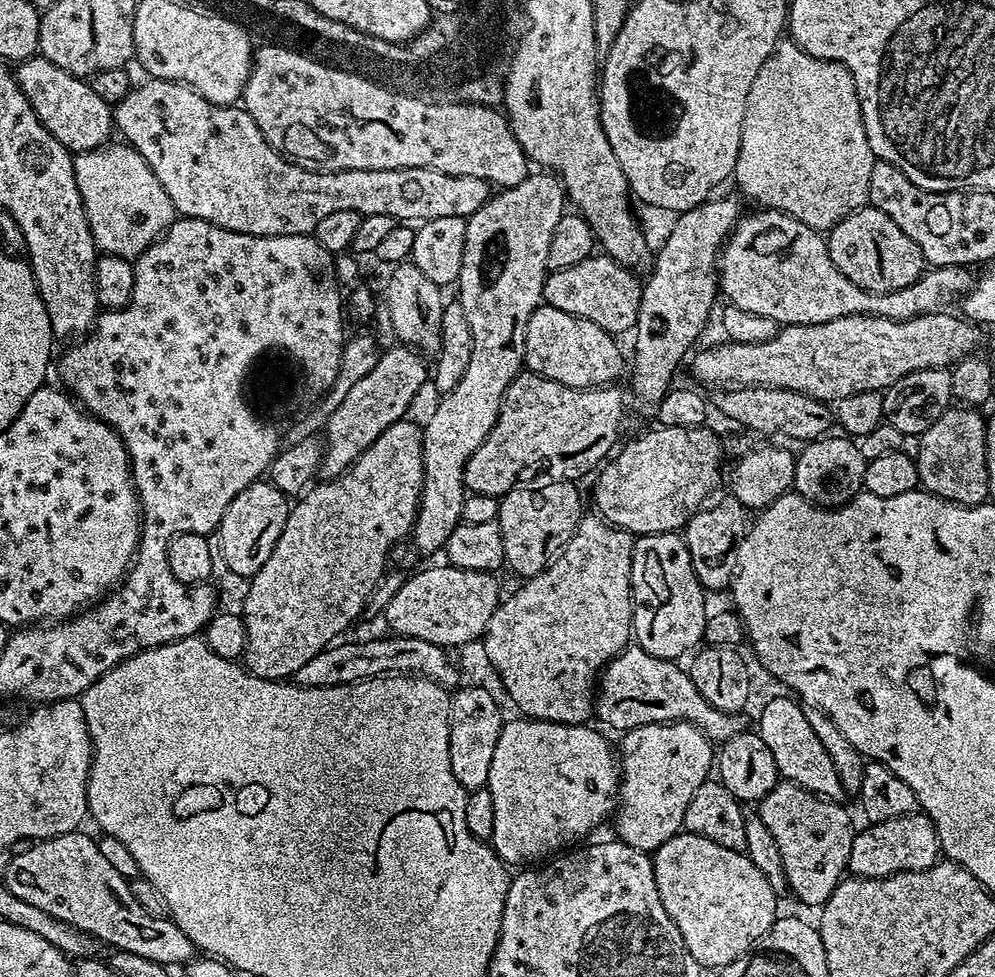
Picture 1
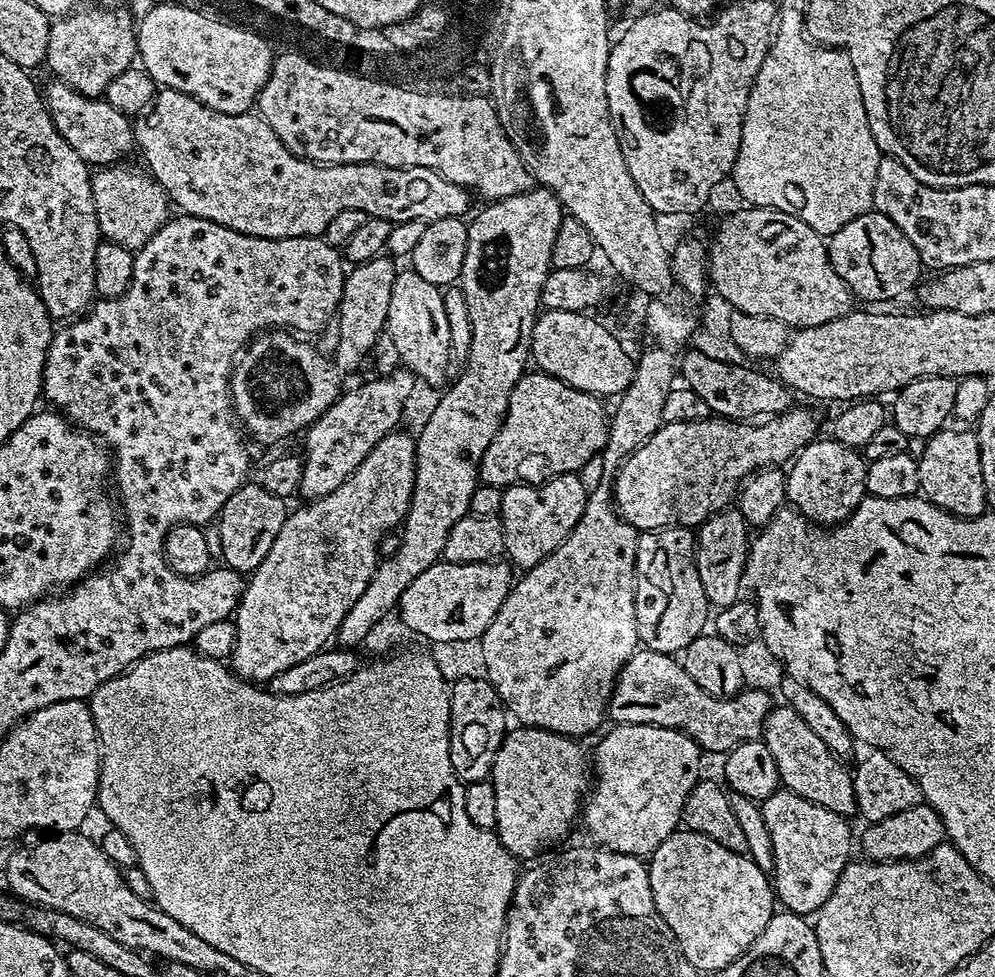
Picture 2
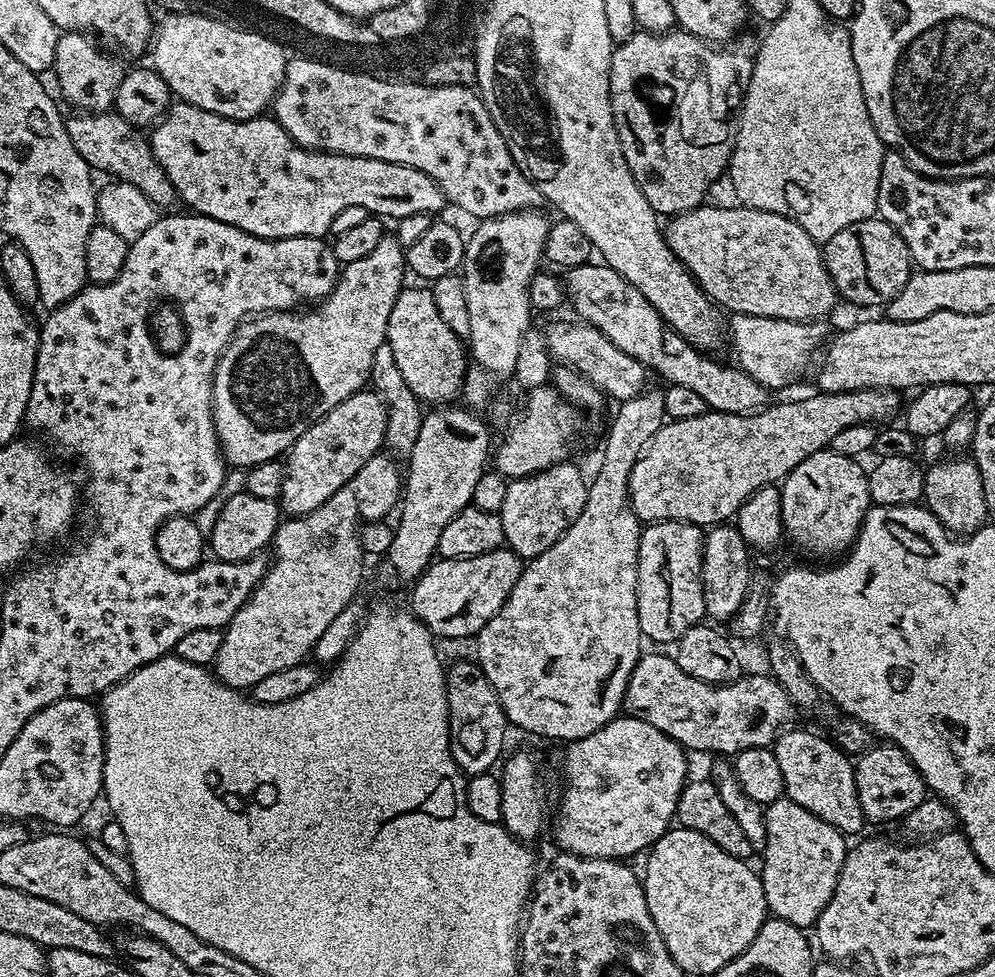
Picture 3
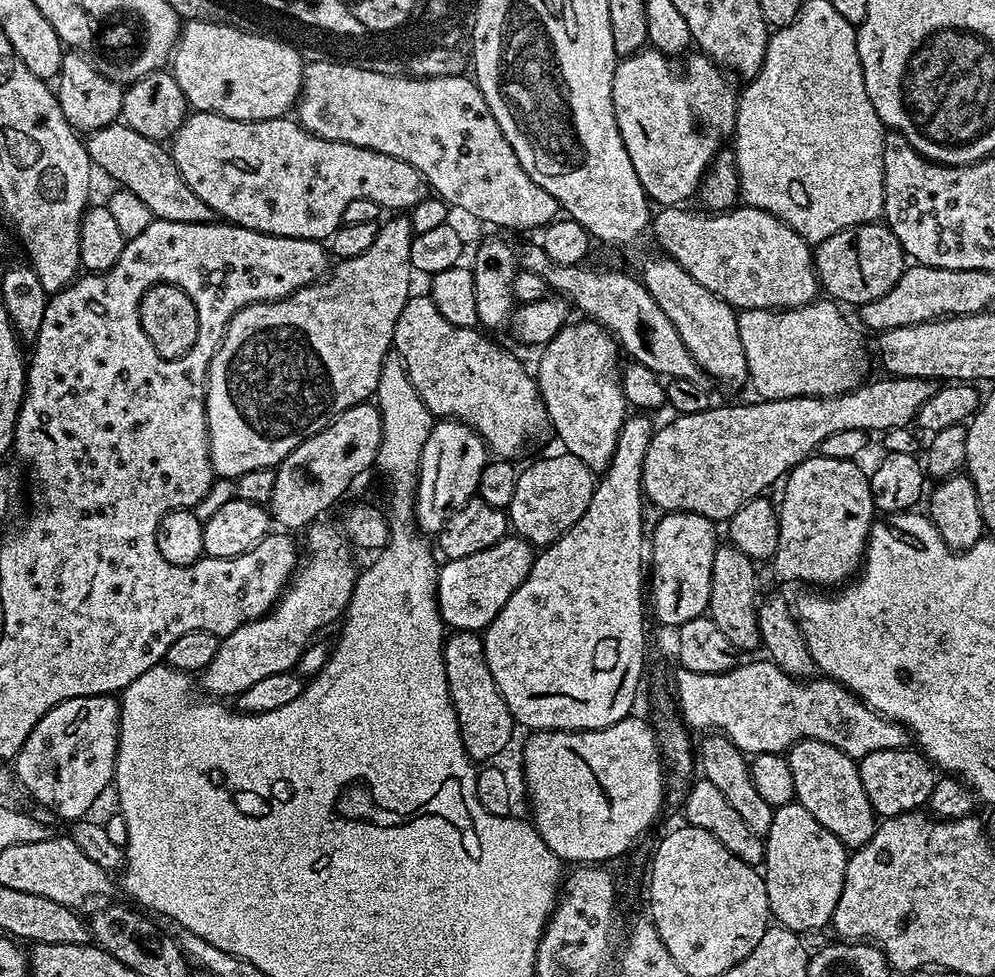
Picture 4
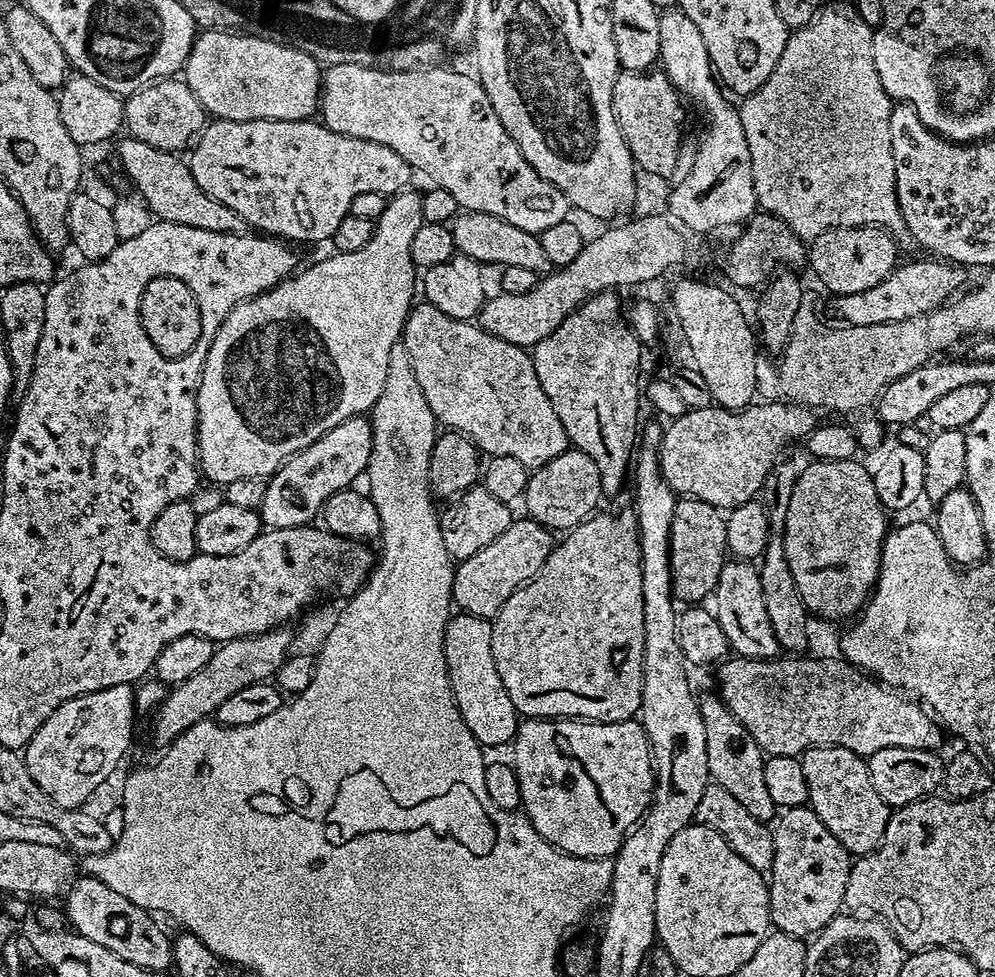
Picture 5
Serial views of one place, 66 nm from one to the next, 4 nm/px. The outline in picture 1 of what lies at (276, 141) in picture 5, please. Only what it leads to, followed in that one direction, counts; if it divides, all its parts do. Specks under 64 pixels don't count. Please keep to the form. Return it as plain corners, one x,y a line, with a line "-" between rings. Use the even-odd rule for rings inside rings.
152,78
147,82
141,88
133,87
128,97
115,105
114,124
124,131
123,139
130,147
152,167
181,217
205,220
219,228
251,236
306,236
315,233
322,218
342,210
354,210
361,217
390,215
398,222
423,222
473,216
490,198
488,181
451,176
433,168
307,172
264,141
262,130
258,130
254,118
243,107
211,104
194,89
173,80

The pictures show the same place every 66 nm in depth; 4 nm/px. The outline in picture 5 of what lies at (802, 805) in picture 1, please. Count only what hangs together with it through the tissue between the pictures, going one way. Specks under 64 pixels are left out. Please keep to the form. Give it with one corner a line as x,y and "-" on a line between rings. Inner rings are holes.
807,806
783,809
775,824
772,832
772,867
767,881
768,919
777,932
808,938
841,911
850,857

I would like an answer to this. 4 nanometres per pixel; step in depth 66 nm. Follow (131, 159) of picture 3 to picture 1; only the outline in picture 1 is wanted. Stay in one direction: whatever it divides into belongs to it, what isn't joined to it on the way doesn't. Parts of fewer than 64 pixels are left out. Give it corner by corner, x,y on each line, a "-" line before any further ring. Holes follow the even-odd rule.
41,56
23,61
17,67
16,77
36,116
70,152
92,152
109,143
108,138
114,132
114,112
111,105
94,93
91,83
70,75

